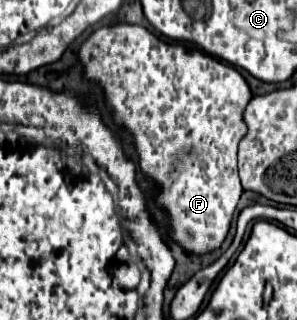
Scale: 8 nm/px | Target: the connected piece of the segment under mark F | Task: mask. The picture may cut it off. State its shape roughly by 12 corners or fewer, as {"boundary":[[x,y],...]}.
{"boundary":[[130,23],[80,45],[170,239],[216,251],[246,79]]}

